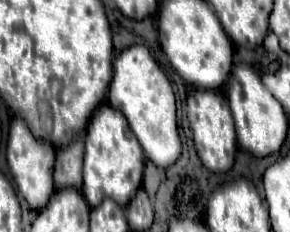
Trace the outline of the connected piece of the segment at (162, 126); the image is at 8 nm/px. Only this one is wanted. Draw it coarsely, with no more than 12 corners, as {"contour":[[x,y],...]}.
{"contour":[[142,45],[114,61],[108,101],[158,167],[180,157],[176,97]]}

